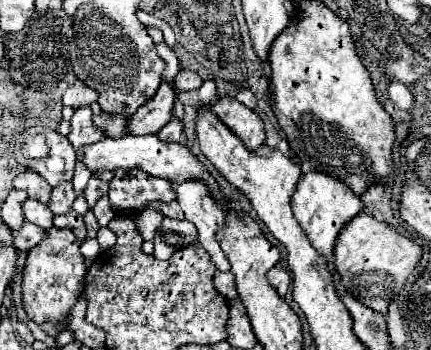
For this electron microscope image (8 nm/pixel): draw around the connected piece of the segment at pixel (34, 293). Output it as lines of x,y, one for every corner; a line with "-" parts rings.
51,227
47,231
47,237
27,253
21,293
27,317
37,325
45,321
63,325
71,307
82,293
87,267
85,267
85,257
79,251
79,245
81,241
71,233
71,229

